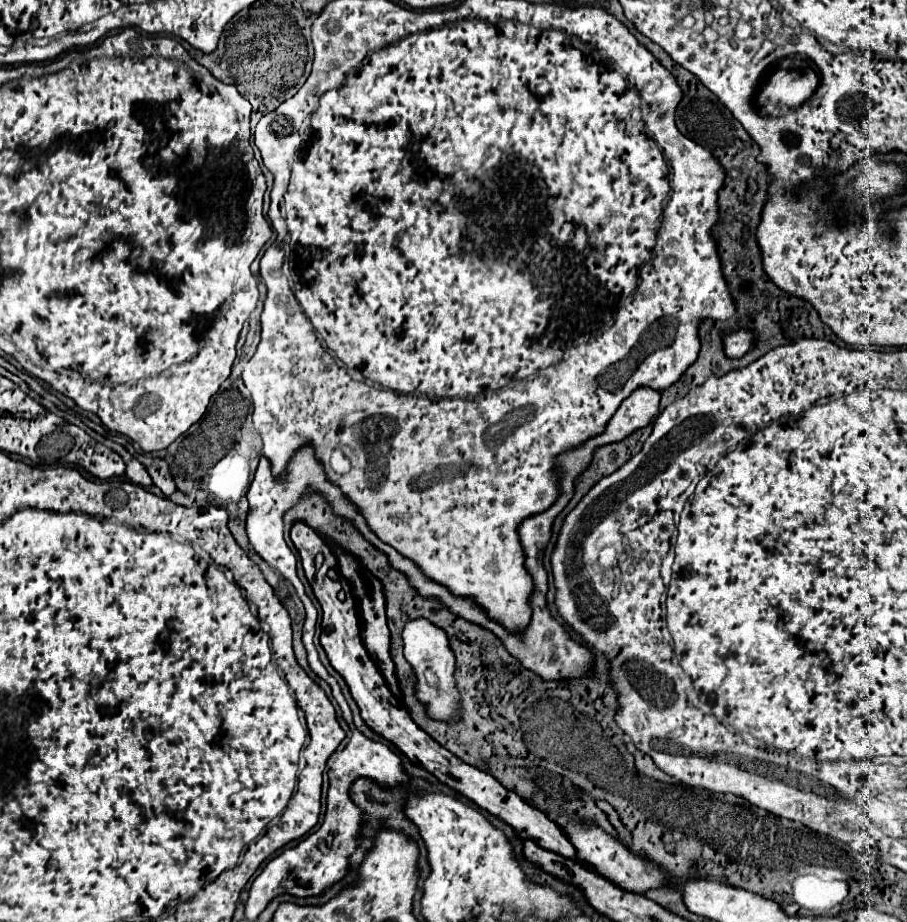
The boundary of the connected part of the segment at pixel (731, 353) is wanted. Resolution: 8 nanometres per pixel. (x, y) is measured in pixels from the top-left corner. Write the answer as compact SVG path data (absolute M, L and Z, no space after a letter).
M739 329L723 339L723 347L725 347L725 355L731 359L743 357L753 347L753 333L747 329Z

